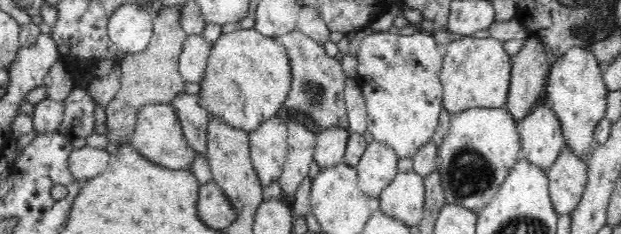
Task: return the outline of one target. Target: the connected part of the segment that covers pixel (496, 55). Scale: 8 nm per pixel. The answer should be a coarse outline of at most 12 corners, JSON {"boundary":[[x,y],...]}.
{"boundary":[[492,36],[443,47],[450,115],[504,107],[511,57]]}

